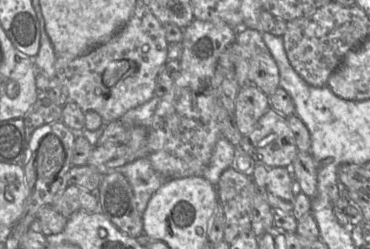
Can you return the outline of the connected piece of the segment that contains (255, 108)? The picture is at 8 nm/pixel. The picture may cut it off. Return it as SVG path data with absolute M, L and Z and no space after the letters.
M254 84L242 86L235 100L235 120L242 136L248 135L269 109L268 96Z

